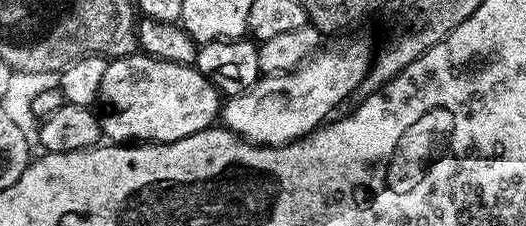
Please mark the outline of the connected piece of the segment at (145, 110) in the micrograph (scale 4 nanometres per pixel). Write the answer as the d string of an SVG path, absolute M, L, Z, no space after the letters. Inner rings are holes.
M133 54L111 59L104 70L104 78L97 99L102 104L100 119L102 135L110 142L153 142L167 144L180 138L202 132L211 127L220 116L220 93L216 85L197 68L177 64L155 56Z

